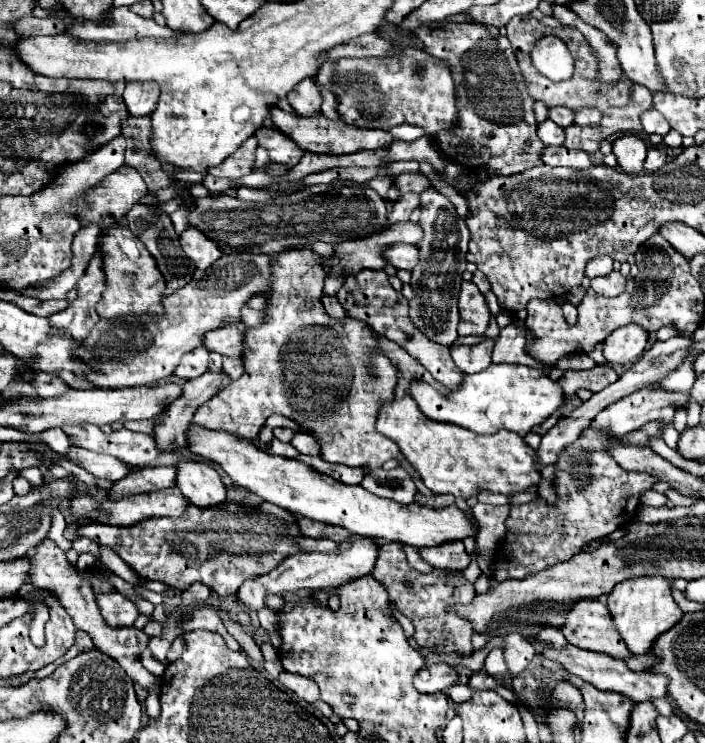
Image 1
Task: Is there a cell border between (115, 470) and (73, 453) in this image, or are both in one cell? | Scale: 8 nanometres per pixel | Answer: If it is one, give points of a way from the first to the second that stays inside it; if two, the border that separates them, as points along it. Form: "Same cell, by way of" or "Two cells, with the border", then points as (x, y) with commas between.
Same cell, by way of (93, 460)

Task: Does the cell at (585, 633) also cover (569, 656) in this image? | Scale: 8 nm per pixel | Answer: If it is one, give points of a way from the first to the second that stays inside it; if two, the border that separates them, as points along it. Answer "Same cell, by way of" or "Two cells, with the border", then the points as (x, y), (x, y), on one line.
Two cells, with the border (562, 630), (565, 639), (572, 646), (589, 651), (608, 653), (613, 659), (620, 659), (626, 662)

